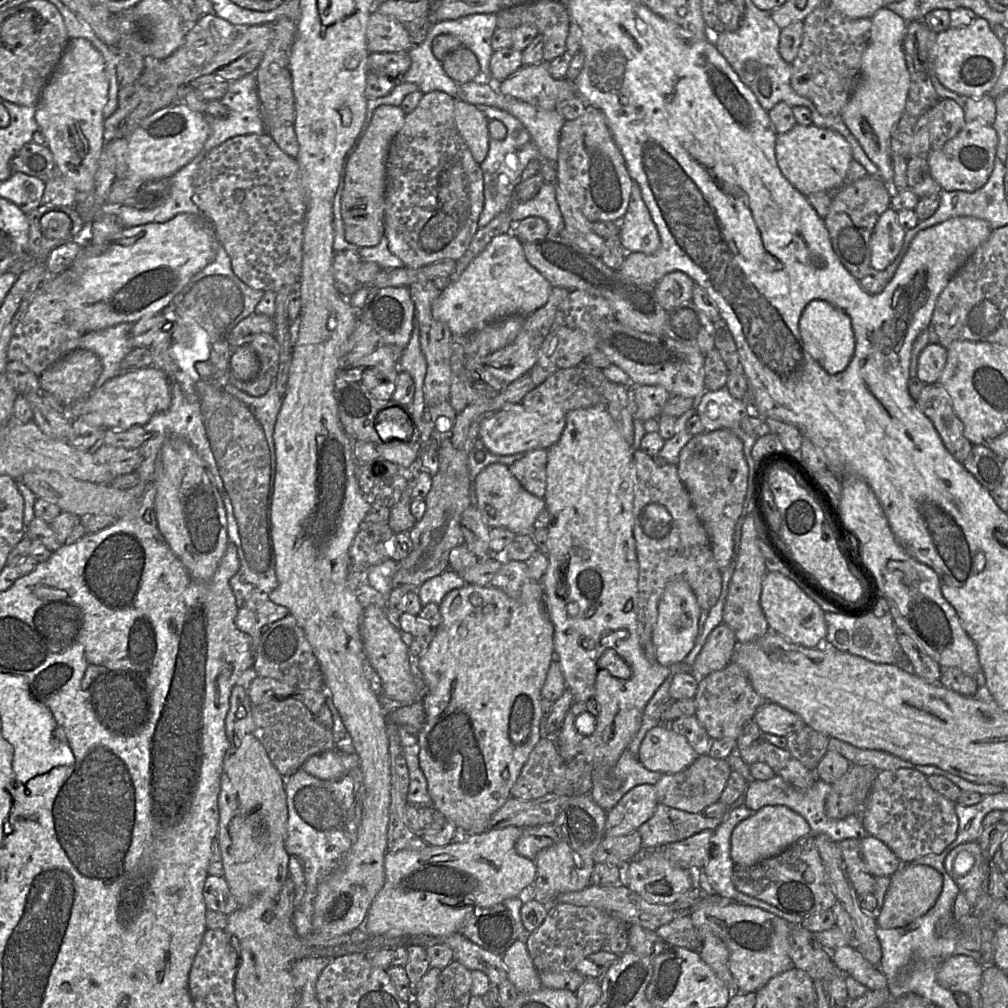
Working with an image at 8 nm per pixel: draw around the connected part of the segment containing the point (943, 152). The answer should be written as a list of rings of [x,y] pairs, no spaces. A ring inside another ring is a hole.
[[[973,120],[965,123],[956,136],[927,155],[932,178],[944,191],[975,192],[986,184],[994,167],[998,136],[991,125]]]

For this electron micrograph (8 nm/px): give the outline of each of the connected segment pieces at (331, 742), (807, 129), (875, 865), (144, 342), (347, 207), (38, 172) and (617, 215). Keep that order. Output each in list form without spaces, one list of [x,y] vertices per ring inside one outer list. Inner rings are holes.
[[[294,698],[272,699],[252,709],[258,737],[270,760],[283,777],[289,777],[311,756],[337,749],[332,729],[319,723],[305,704]]]
[[[796,124],[788,132],[777,134],[775,154],[782,174],[805,196],[838,187],[844,180],[853,159],[850,145],[839,133],[815,125]]]
[[[867,835],[860,840],[861,853],[867,870],[874,877],[891,877],[903,863],[880,839]]]
[[[163,312],[147,315],[132,325],[133,347],[149,347],[152,343],[169,342],[173,323]]]
[[[381,105],[374,112],[365,134],[350,156],[341,199],[345,239],[357,246],[376,246],[385,234],[386,159],[390,144],[403,127],[406,113],[400,106]]]
[[[31,141],[25,144],[11,159],[13,172],[21,172],[41,180],[54,172],[55,162],[50,149]]]
[[[587,105],[583,115],[566,121],[560,133],[557,160],[557,183],[592,223],[620,222],[625,216],[631,195],[632,178],[616,145],[603,112]]]

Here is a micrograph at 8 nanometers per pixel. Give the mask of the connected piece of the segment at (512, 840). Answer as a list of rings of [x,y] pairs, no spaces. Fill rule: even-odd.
[[[507,826],[491,828],[483,833],[463,835],[446,846],[427,845],[422,850],[403,849],[386,852],[384,860],[385,880],[381,890],[372,901],[364,930],[370,936],[384,934],[426,934],[445,938],[459,932],[466,916],[475,908],[492,907],[505,900],[523,895],[533,886],[537,867],[533,860],[519,855],[515,845],[523,828]]]

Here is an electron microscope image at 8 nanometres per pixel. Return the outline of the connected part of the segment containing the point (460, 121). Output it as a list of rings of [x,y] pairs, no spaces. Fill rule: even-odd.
[[[460,99],[455,100],[454,119],[473,158],[481,164],[489,150],[488,119],[475,105]]]

